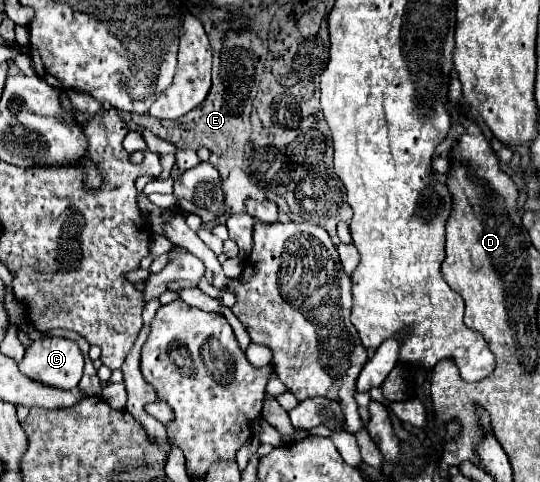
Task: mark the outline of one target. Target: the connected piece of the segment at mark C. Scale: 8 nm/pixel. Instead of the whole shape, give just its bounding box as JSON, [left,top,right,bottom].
[19,339,83,389]

